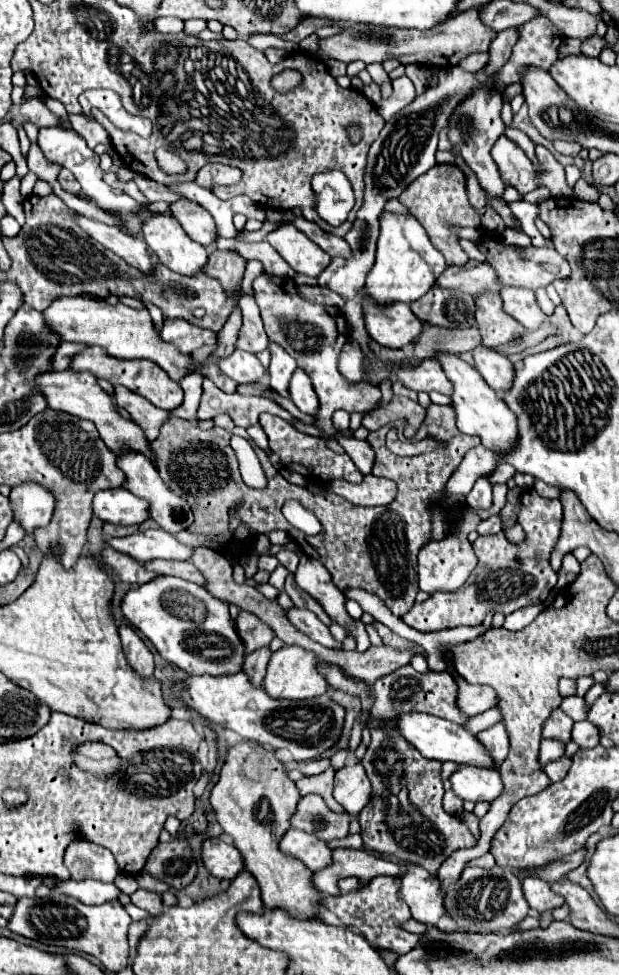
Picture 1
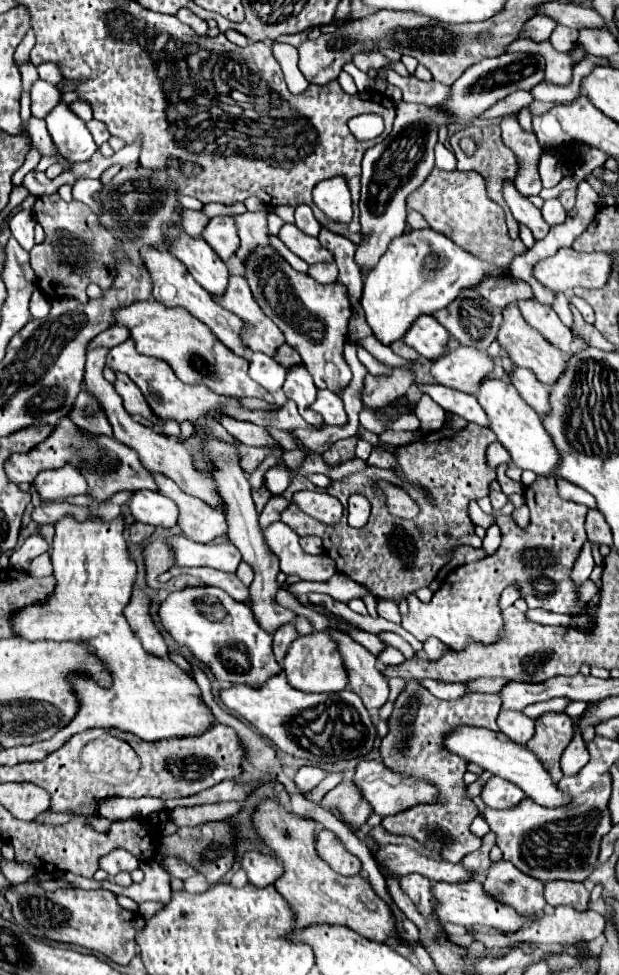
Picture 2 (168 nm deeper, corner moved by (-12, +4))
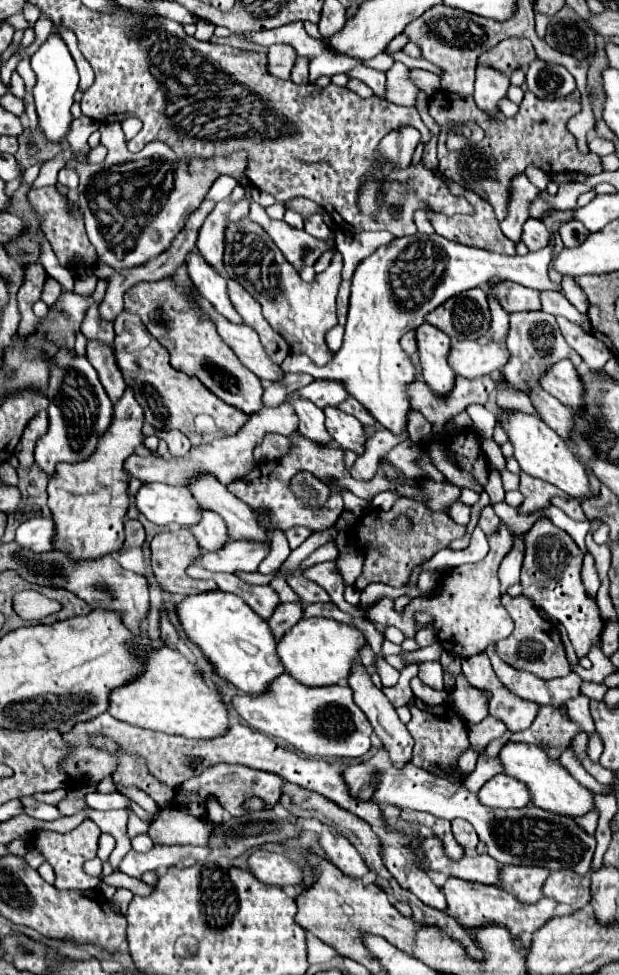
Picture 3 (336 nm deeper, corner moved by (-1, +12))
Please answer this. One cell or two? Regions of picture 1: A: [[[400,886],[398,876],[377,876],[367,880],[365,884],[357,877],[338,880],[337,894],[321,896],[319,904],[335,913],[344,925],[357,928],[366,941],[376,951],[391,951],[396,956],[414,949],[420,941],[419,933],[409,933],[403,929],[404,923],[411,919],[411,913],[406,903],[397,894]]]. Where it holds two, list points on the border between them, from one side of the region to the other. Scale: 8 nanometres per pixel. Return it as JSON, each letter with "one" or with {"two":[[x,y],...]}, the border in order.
{"A":"one"}

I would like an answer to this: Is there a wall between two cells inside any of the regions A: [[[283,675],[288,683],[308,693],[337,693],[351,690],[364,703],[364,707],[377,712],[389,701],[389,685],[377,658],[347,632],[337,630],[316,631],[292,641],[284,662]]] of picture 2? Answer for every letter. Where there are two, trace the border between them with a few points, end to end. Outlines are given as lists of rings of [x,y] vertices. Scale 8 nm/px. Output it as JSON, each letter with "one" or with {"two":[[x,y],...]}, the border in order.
{"A":{"two":[[329,630],[329,634],[339,648],[339,653],[347,673],[348,688]]}}

